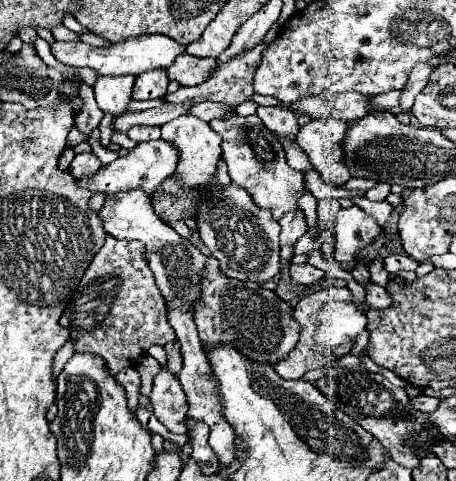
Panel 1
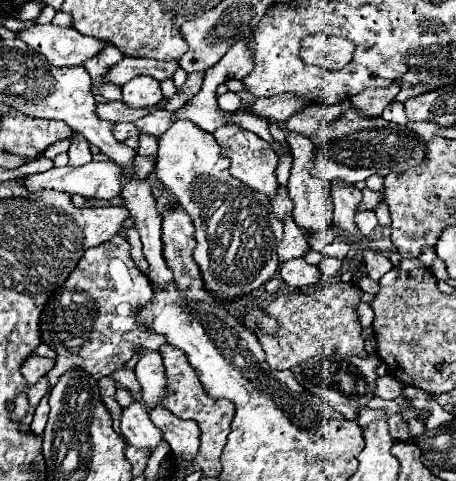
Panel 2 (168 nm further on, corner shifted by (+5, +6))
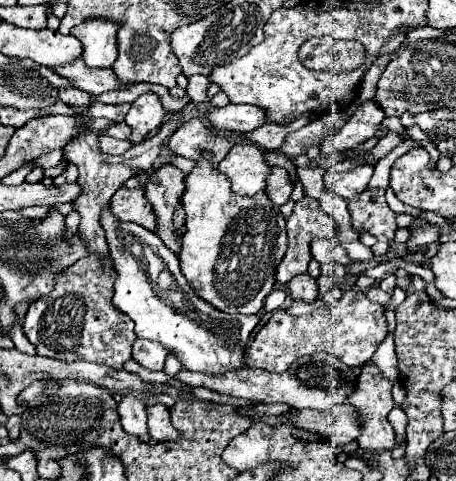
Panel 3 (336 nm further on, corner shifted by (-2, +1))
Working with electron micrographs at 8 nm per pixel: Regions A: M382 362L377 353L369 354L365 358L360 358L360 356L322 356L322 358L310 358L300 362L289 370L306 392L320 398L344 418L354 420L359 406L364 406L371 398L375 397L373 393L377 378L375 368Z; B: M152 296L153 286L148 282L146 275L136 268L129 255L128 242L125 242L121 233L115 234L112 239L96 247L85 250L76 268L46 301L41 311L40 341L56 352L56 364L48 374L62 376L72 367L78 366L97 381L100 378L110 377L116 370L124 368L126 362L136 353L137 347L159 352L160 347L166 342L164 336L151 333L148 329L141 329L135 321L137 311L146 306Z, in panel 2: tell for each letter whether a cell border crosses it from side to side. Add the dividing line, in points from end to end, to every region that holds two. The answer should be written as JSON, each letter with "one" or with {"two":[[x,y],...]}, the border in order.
{"A":"one","B":"one"}

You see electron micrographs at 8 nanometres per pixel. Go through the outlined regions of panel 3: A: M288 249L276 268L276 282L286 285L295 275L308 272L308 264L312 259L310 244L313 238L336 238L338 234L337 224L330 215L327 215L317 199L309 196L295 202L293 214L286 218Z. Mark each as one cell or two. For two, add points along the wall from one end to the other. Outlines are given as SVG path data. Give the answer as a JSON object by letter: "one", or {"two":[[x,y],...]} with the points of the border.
{"A":"one"}

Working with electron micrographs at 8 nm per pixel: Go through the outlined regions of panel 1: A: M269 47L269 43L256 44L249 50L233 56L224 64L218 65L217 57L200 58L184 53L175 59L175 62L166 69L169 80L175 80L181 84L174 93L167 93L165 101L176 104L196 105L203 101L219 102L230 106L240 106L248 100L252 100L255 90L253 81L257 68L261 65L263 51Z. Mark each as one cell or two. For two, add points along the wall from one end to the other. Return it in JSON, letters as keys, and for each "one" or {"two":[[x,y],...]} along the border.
{"A":{"two":[[218,65],[199,83],[181,86]]}}

